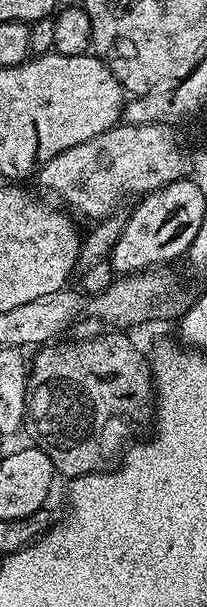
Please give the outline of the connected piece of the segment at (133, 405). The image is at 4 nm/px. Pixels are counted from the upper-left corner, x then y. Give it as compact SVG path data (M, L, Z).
M107 334L111 335L95 335L76 343L56 342L40 346L34 352L35 364L33 361L29 367L25 431L31 434L30 442L40 447L49 461L53 461L60 476L91 475L104 470L110 464L107 462L124 450L126 439L146 421L148 424L155 410L155 385L145 355L143 359L138 345L127 336L130 334Z

